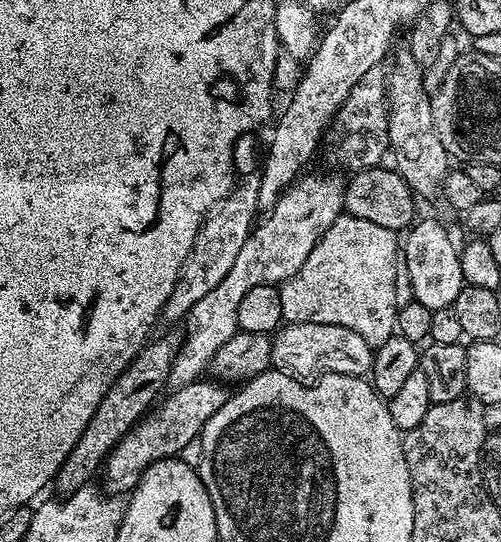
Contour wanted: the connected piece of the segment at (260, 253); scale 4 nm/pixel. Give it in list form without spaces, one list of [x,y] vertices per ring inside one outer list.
[[[309,174],[291,183],[275,205],[266,211],[267,219],[260,221],[245,240],[233,268],[225,275],[225,280],[213,288],[213,292],[201,296],[193,304],[191,313],[185,319],[187,335],[181,338],[181,345],[173,360],[170,385],[178,388],[190,382],[200,381],[210,367],[213,356],[225,340],[229,340],[240,331],[237,324],[237,308],[249,288],[282,284],[289,280],[309,260],[309,252],[319,242],[325,232],[344,213],[346,186],[344,176],[339,174]]]

